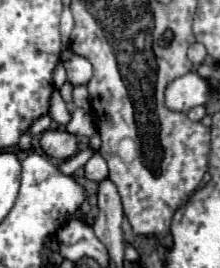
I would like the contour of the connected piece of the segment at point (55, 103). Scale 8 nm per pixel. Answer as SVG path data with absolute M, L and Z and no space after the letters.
M54 89L52 97L50 97L50 111L48 115L52 117L52 121L60 123L60 125L66 125L68 119L70 119L70 111L68 111L68 105L64 103L64 99L58 95L58 89Z

